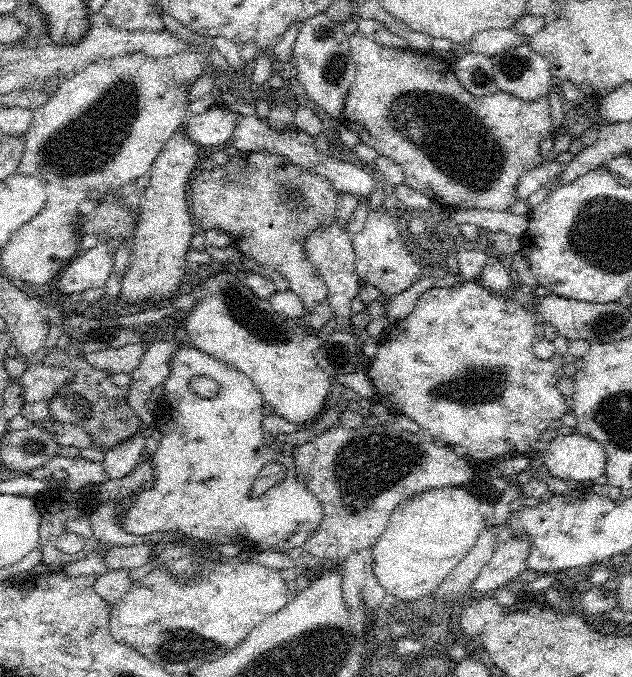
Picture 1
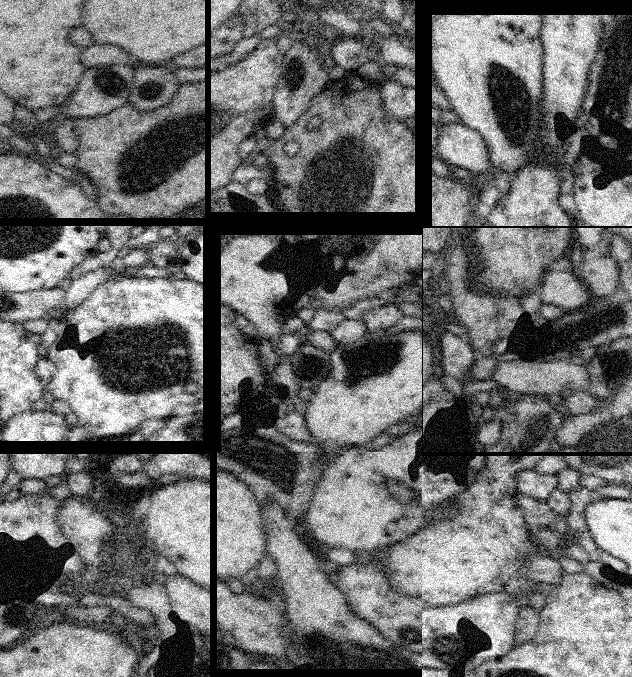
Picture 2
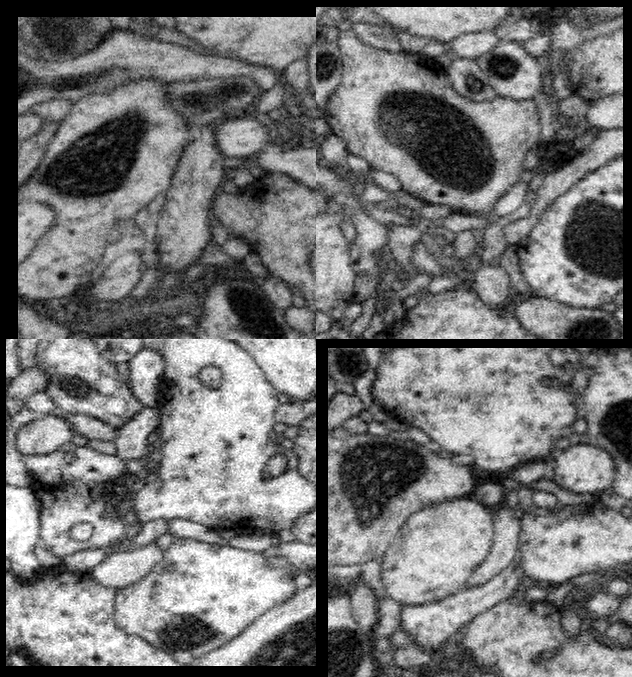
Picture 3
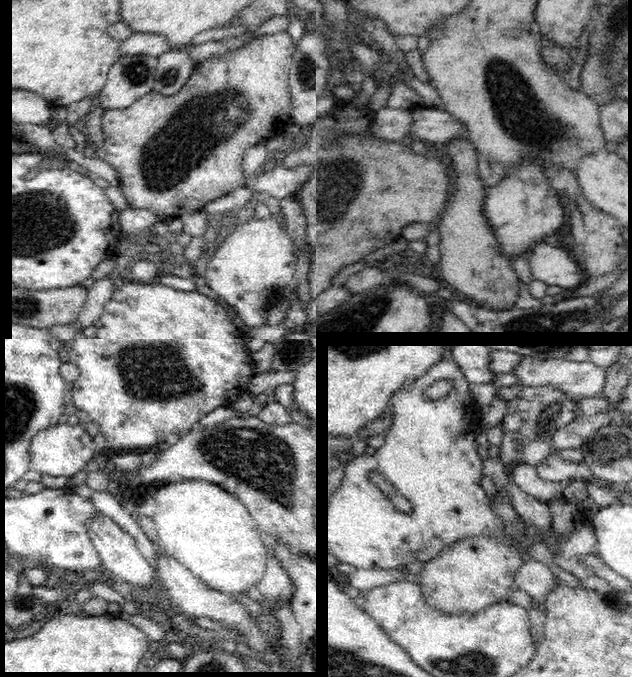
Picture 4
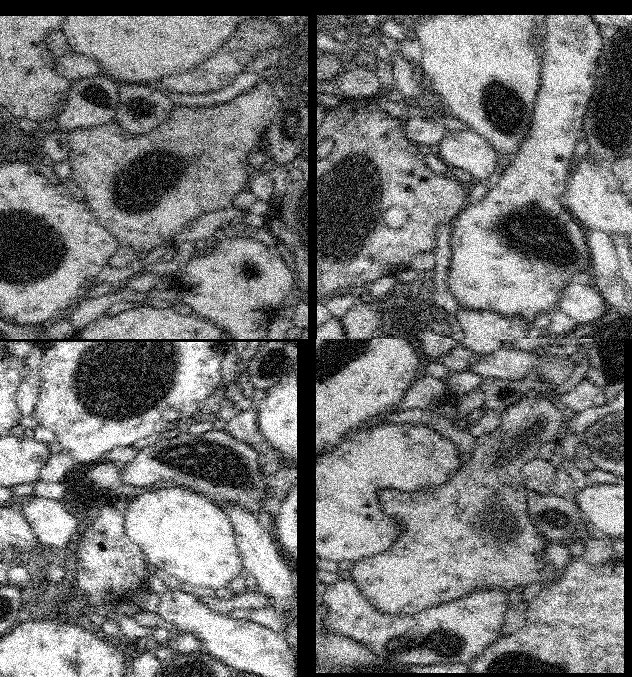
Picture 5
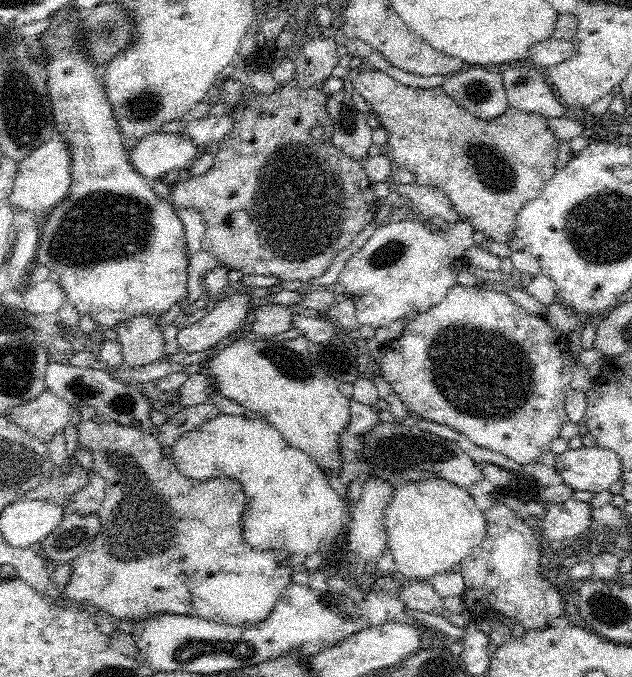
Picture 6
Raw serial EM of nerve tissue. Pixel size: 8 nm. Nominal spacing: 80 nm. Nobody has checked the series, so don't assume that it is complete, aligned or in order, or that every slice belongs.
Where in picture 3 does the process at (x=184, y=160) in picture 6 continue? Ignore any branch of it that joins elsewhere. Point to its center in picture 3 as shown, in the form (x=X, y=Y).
(x=240, y=135)

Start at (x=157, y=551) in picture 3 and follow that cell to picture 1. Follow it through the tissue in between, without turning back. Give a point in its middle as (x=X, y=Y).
(x=114, y=584)

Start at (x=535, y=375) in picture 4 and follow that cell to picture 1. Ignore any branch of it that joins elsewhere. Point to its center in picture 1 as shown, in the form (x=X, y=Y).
(x=38, y=384)

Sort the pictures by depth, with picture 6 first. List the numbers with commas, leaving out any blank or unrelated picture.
6, 5, 2, 4, 1, 3

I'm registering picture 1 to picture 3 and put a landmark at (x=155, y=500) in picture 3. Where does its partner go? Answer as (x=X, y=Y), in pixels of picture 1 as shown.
(x=149, y=511)

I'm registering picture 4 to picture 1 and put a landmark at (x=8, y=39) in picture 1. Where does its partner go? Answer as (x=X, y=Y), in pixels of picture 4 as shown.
(x=620, y=25)

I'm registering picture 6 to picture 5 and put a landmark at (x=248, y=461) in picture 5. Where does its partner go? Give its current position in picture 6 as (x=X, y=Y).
(x=355, y=446)

